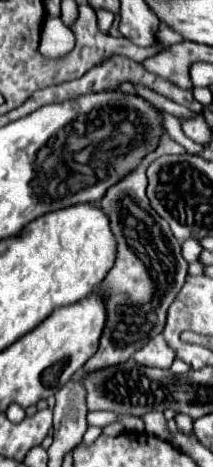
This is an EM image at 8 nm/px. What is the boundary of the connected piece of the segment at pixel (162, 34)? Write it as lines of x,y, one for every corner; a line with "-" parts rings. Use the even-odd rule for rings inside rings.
161,22
161,24
159,24
159,30
157,30
157,40
159,40
161,44
165,44
165,46
171,46
171,44
183,42
185,38
183,38
179,32
175,32
171,26
167,26
165,22

